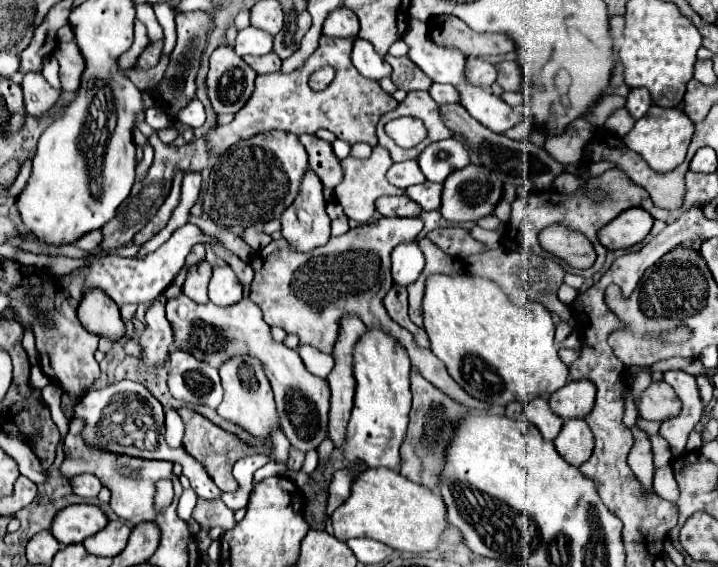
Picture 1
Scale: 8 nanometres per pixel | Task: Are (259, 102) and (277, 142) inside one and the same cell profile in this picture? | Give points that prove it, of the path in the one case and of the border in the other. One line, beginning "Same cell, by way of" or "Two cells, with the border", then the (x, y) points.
Two cells, with the border (214, 159), (217, 159), (238, 141), (251, 139), (260, 133), (271, 133), (276, 130), (277, 132), (288, 132), (298, 136)

